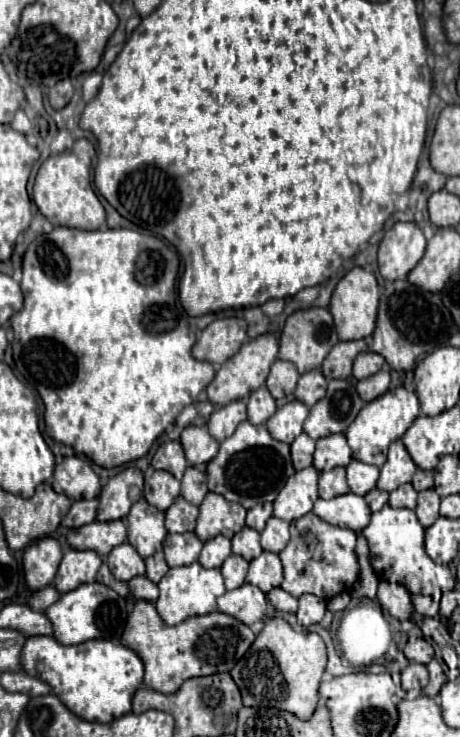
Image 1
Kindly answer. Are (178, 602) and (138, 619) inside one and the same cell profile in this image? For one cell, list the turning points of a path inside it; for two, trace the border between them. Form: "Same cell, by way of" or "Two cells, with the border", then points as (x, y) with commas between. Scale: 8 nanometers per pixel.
Two cells, with the border (154, 603), (157, 612), (169, 626), (181, 624), (181, 622), (193, 616), (202, 616), (218, 611)

